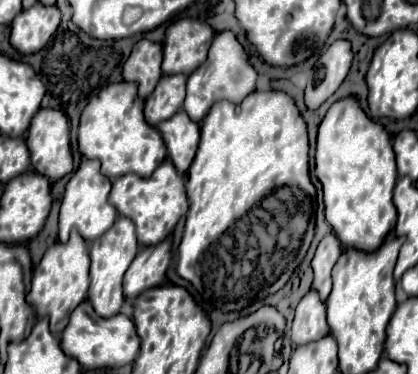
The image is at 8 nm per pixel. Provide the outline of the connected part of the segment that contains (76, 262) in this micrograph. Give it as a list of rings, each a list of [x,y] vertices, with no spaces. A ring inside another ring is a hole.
[[[72,239],[72,243],[56,241],[52,247],[46,249],[42,261],[34,267],[32,287],[28,293],[28,303],[36,309],[38,315],[46,315],[50,321],[50,331],[60,337],[68,313],[78,307],[86,299],[86,291],[90,285],[90,259],[88,259],[88,245],[84,239]]]

